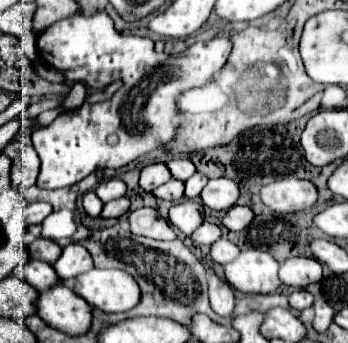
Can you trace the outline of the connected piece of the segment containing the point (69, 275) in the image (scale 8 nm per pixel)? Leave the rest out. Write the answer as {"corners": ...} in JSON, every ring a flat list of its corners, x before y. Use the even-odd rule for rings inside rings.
{"corners":[[71,243,61,251,61,257,53,263,53,269,57,271,57,275,67,281,73,279,77,275,81,275,85,269,93,267,93,259,89,255,89,251,79,245,79,243]]}

